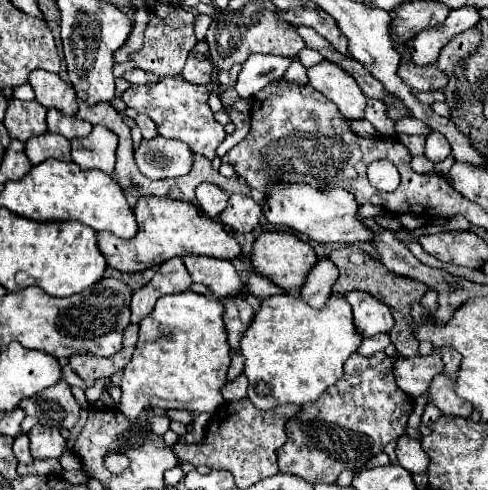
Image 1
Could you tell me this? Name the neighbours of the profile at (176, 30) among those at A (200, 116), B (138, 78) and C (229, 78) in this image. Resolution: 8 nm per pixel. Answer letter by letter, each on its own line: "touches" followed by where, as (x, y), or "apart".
A: touches (171, 75)
B: touches (149, 71)
C: apart

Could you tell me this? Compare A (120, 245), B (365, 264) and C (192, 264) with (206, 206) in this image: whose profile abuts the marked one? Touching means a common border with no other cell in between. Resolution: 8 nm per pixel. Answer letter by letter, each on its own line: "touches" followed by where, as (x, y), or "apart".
A: touches (203, 214)
B: apart
C: apart

